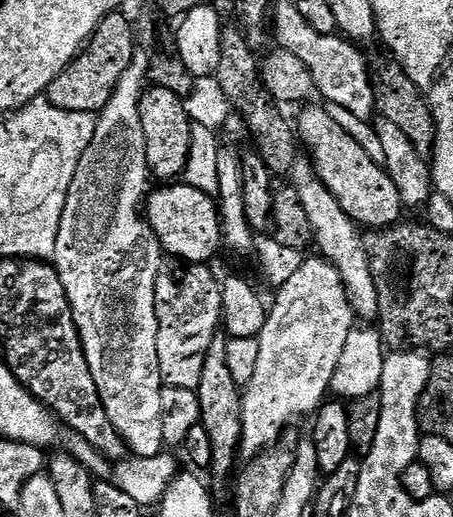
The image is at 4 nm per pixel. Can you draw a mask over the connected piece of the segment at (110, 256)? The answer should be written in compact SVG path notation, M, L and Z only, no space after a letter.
M143 48L136 49L125 76L117 84L109 104L98 115L96 134L77 164L65 212L57 232L57 248L53 265L59 273L61 284L73 312L75 327L89 364L93 380L99 389L101 404L113 420L113 428L123 441L140 458L152 458L164 453L165 443L161 432L161 391L165 385L157 360L157 308L155 289L159 269L165 261L163 245L145 217L145 203L149 197L147 182L149 171L145 156L145 131L141 128L141 100L149 82L152 55Z

